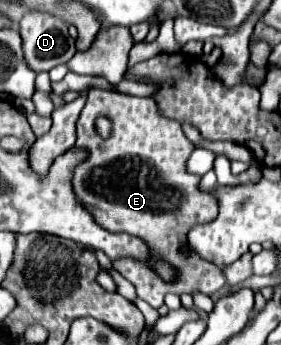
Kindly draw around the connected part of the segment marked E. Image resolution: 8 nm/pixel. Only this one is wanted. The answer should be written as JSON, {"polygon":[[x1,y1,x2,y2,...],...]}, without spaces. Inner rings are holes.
{"polygon":[[90,89,86,107,82,109,80,119,78,119,76,145,90,149,90,157,74,169,72,185,74,185,74,193,88,207,88,211,94,215,94,219,112,233,130,233,130,235,142,237,150,245,150,251,156,257,164,257,168,263,172,263,178,269,178,281,164,283,144,263,128,259,128,257,116,259,114,269,136,287,136,293,140,299,144,299,154,309,158,309,164,303,164,297,168,293,194,295,200,291,210,297,212,293,216,293,218,289,224,287,226,281,224,281,222,271,218,267,214,267,214,263,206,263,206,259,198,259,198,255,192,253,192,247,188,245,188,239,186,239,190,227,198,225,198,223,210,223,218,217,218,199,214,199,214,191,200,189,200,175,186,171,186,161,188,161,190,153,194,151,194,145,186,139,180,123,162,117,156,109,156,103,150,97,130,97,130,95,122,95,122,93,114,93,114,91],[98,115,106,115,114,123,114,131,110,133,110,139,102,139,98,135,98,129,94,127,94,119,98,119]]}

